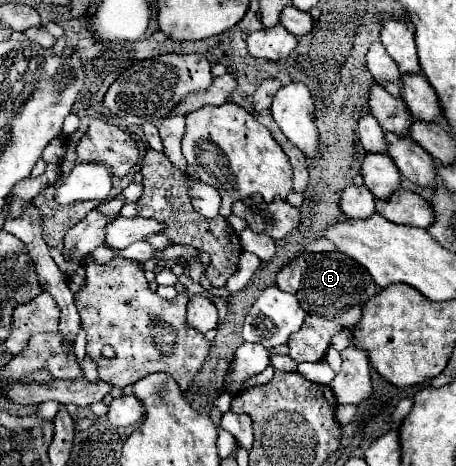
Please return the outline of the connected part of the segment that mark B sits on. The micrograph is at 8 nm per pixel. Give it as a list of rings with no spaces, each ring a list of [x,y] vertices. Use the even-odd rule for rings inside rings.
[[[340,252],[302,254],[294,258],[278,272],[276,286],[284,292],[294,294],[302,310],[306,312],[304,326],[300,326],[300,330],[294,332],[288,340],[290,356],[296,362],[322,360],[332,336],[344,328],[352,328],[362,316],[364,303],[376,294],[376,284],[372,282],[372,276],[358,262]]]

